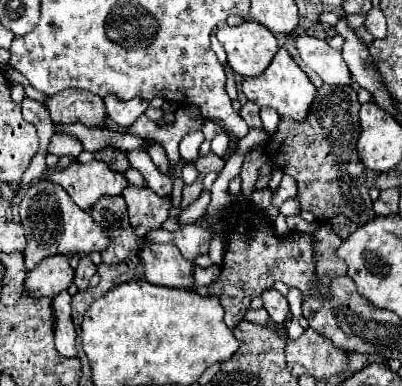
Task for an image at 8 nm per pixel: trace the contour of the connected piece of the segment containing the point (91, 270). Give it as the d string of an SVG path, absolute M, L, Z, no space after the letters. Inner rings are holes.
M82 256L82 258L80 258L80 264L78 264L78 268L76 268L76 278L74 278L74 284L78 286L80 292L86 292L86 288L88 288L88 284L90 284L90 278L92 278L94 274L96 274L96 264L94 264L90 258Z

